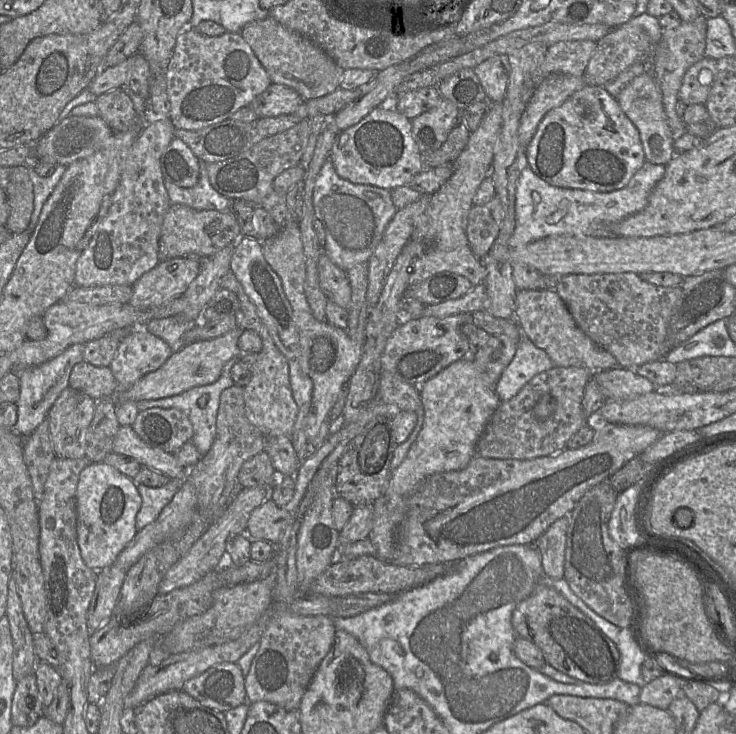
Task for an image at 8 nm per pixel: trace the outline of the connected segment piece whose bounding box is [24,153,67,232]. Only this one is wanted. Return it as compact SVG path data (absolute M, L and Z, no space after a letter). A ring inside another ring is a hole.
M32 153L27 159L27 164L24 164L28 168L29 177L33 184L34 208L29 223L29 229L31 229L31 232L37 225L44 203L49 198L67 169L67 166L57 165L56 170L50 176L42 177L34 170L36 162L40 161L37 161L36 157Z

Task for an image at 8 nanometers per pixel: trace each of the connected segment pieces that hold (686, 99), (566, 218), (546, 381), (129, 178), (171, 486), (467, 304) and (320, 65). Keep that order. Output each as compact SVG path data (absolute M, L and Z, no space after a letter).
M704 57L686 71L678 93L679 101L684 106L705 105L717 76L716 62Z
M645 162L624 188L612 192L595 192L553 186L527 166L517 182L515 229L508 245L510 248L519 248L549 236L612 236L611 225L646 207L653 188L664 177L665 171L664 165Z
M555 366L535 375L513 398L500 403L477 443L476 455L526 460L565 450L568 440L587 423L582 400L591 376L586 368Z
M153 117L142 129L122 163L120 181L110 196L111 206L107 215L98 222L88 246L76 262L75 287L102 285L133 285L143 274L153 269L159 262L159 240L165 214L172 205L165 187L160 158L175 138L175 128L168 117Z
M170 479L162 487L152 488L135 483L141 496L141 508L136 515L137 531L152 523L161 513L163 508L172 500L183 484L183 479Z
M485 283L479 284L460 298L426 306L421 316L443 318L456 314L473 313L485 309L487 300L488 292Z
M270 16L247 24L240 32L268 73L272 83L296 90L304 100L319 98L340 87L344 69L317 44Z

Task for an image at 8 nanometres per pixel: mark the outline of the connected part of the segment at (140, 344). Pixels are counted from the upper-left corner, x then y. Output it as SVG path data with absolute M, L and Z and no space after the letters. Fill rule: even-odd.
M134 327L129 335L119 342L110 364L119 390L126 390L146 374L160 368L173 351L161 338L145 327Z

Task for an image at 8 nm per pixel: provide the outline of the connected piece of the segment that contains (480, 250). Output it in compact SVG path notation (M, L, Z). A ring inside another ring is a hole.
M498 197L484 205L473 205L468 214L466 236L478 259L483 259L495 242L503 220L503 207Z

